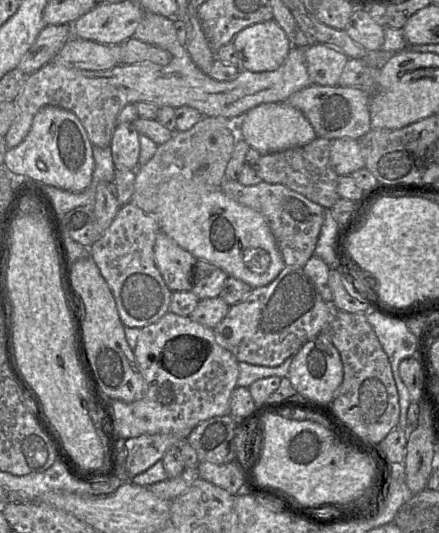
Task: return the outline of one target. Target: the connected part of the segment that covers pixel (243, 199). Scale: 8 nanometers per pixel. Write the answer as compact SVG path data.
M224 179L220 188L228 197L256 210L265 218L285 265L298 267L306 265L314 255L324 222L325 208L282 184L262 181L253 186L244 186L238 180Z

